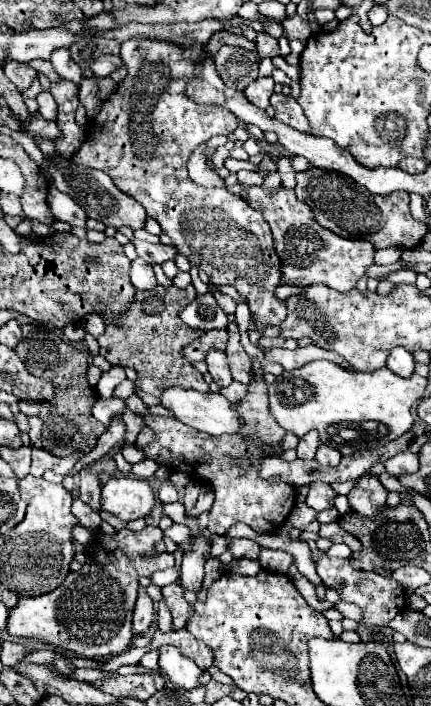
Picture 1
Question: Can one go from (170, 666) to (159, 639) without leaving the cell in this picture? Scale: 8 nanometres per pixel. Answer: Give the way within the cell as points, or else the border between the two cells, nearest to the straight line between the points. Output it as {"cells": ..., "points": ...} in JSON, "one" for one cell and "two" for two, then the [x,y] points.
{"cells":"two","points":[[159,649],[166,645],[176,646],[183,656],[193,660],[204,671]]}

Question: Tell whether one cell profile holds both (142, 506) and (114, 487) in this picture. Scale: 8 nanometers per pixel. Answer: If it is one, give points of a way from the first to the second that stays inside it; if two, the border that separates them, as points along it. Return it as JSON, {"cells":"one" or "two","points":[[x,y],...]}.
{"cells":"one","points":[[126,500]]}

